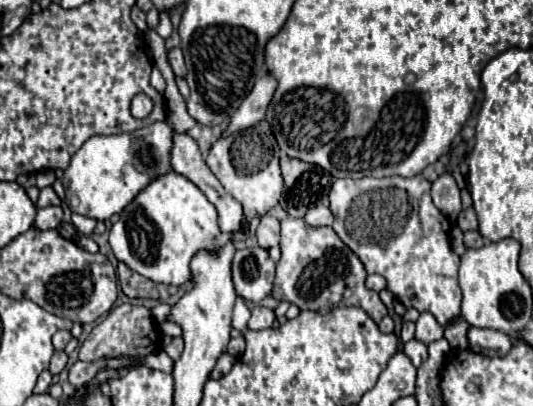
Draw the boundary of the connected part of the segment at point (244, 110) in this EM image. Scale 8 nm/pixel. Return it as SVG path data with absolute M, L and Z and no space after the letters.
M265 74L259 82L255 82L253 90L247 94L247 98L235 110L235 114L231 116L227 128L223 130L221 136L231 136L235 132L247 130L247 128L255 126L257 122L261 122L265 118L265 110L271 102L271 94L275 92L275 86L277 86L277 82L269 74Z

